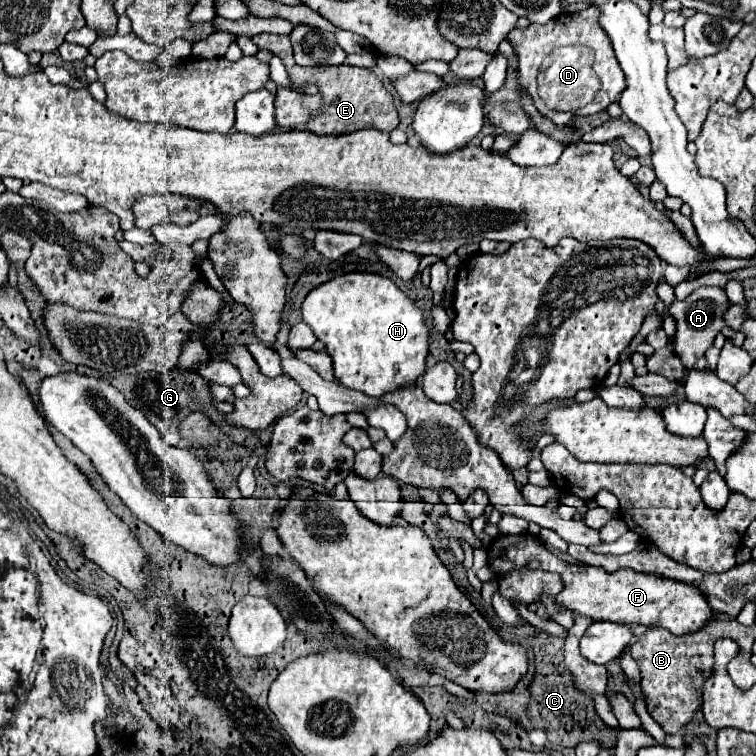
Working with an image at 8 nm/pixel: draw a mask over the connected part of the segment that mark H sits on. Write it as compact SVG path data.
M344 273L344 275L338 275L334 277L332 281L328 283L322 283L320 287L316 287L314 291L308 293L308 297L304 299L302 303L302 315L304 315L304 321L312 327L314 335L326 343L326 351L328 355L332 357L332 363L334 363L334 375L336 375L336 381L348 389L358 389L362 391L364 395L370 395L370 397L376 397L380 399L382 395L386 395L387 392L392 392L400 387L408 387L408 385L416 385L418 379L424 375L426 371L426 357L428 357L428 349L430 349L430 329L426 325L426 319L422 315L422 311L394 285L392 279L384 277L384 275L376 275L376 273Z

